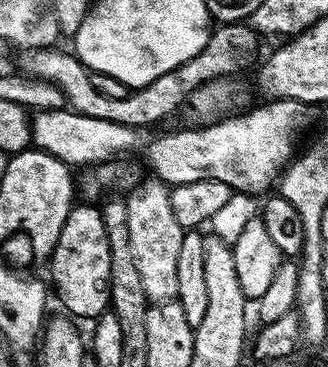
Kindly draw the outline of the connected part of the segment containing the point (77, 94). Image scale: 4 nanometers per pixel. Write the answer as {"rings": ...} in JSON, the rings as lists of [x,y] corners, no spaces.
{"rings":[[[247,22],[225,23],[217,26],[209,34],[206,45],[190,61],[181,67],[169,67],[161,70],[157,79],[149,81],[145,87],[129,90],[126,97],[106,97],[98,93],[88,80],[89,72],[79,58],[67,55],[64,51],[56,51],[52,47],[38,47],[27,52],[28,60],[22,68],[23,74],[34,79],[45,79],[58,89],[62,89],[64,102],[78,115],[88,119],[99,119],[102,123],[117,123],[127,127],[149,129],[155,123],[160,123],[171,111],[189,102],[193,91],[198,90],[203,83],[212,83],[221,77],[232,77],[235,71],[244,71],[256,59],[256,42],[258,36]]]}

